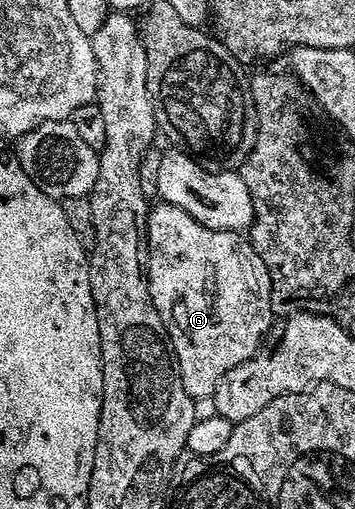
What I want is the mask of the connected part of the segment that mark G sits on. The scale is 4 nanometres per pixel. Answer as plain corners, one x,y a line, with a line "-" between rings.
158,202
146,214
144,271
150,297
166,327
184,390
195,398
213,397
220,378
224,378
232,366
240,366
240,362
256,355
271,335
270,323
276,309
270,300
268,266
264,266
260,254
256,254
242,232
209,228
196,222
192,214
180,210
180,206

